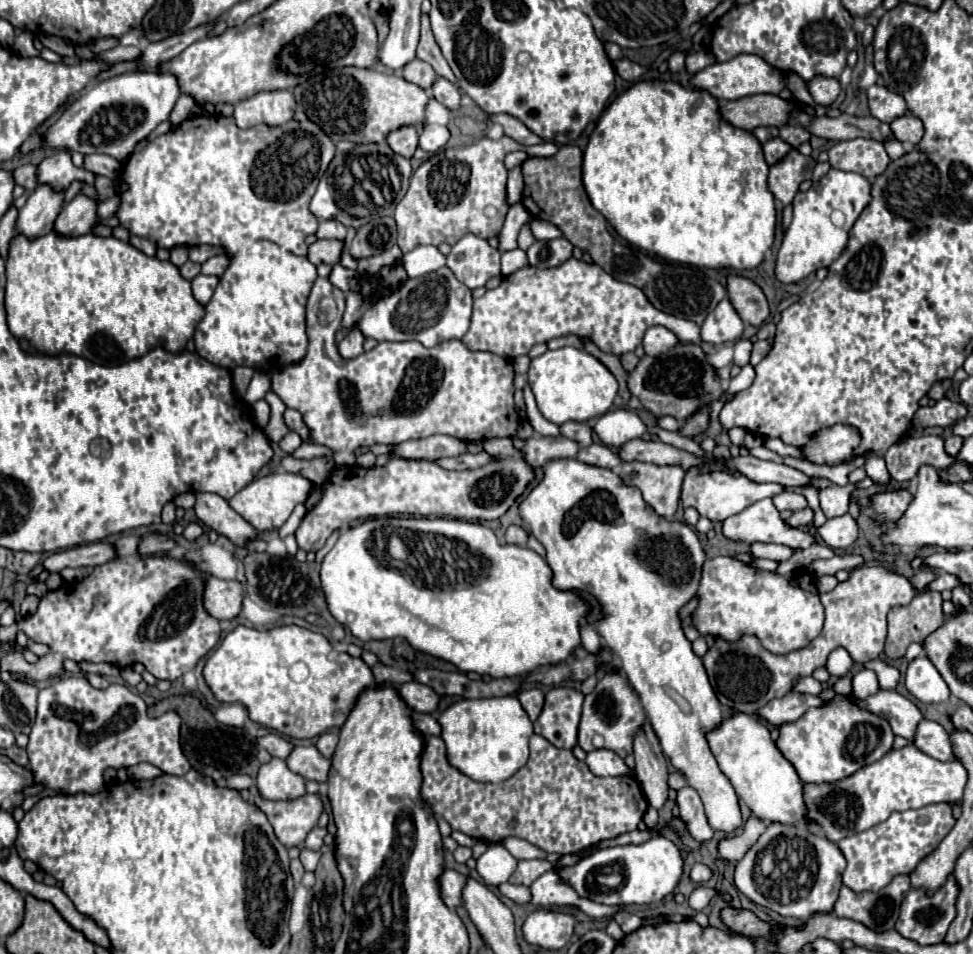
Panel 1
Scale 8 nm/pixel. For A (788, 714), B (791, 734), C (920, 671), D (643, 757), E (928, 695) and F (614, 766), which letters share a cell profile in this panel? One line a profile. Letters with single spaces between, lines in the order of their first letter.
A
B
C E
D
F

